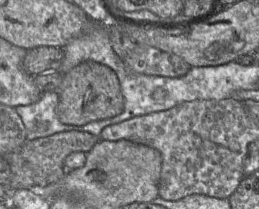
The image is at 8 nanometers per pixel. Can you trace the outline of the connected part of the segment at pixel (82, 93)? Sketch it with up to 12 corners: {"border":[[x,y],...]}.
{"border":[[85,61],[63,74],[57,115],[84,125],[117,116],[116,73]]}

